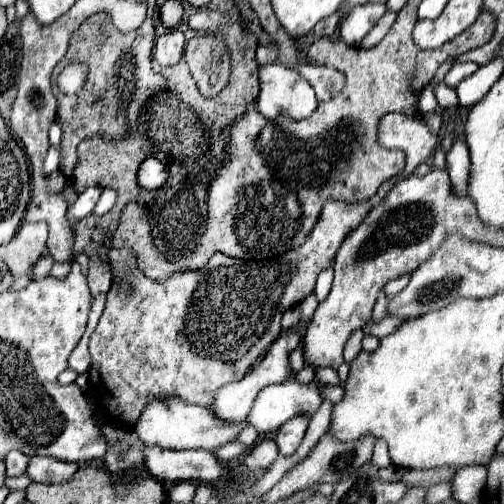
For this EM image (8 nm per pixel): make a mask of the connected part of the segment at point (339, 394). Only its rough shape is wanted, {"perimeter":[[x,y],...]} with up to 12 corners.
{"perimeter":[[322,386],[322,400],[336,404],[343,398],[342,386]]}

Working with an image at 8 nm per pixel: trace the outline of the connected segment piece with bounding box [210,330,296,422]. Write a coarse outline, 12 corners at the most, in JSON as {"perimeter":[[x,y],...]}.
{"perimeter":[[284,332],[242,380],[222,386],[210,406],[242,422],[256,394],[288,380],[296,332]]}

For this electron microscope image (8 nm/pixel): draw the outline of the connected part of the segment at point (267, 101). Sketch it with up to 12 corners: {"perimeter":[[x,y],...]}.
{"perimeter":[[260,64],[258,108],[268,120],[316,110],[314,88],[296,68]]}

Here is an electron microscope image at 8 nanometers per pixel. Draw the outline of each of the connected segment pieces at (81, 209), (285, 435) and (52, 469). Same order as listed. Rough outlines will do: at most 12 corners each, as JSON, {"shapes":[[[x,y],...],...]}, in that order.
{"shapes":[[[100,188],[84,190],[72,206],[66,220],[74,228],[88,216],[100,198]],[[290,418],[278,434],[280,456],[292,456],[300,446],[310,418]],[[32,456],[26,474],[34,482],[62,484],[78,464]]]}

